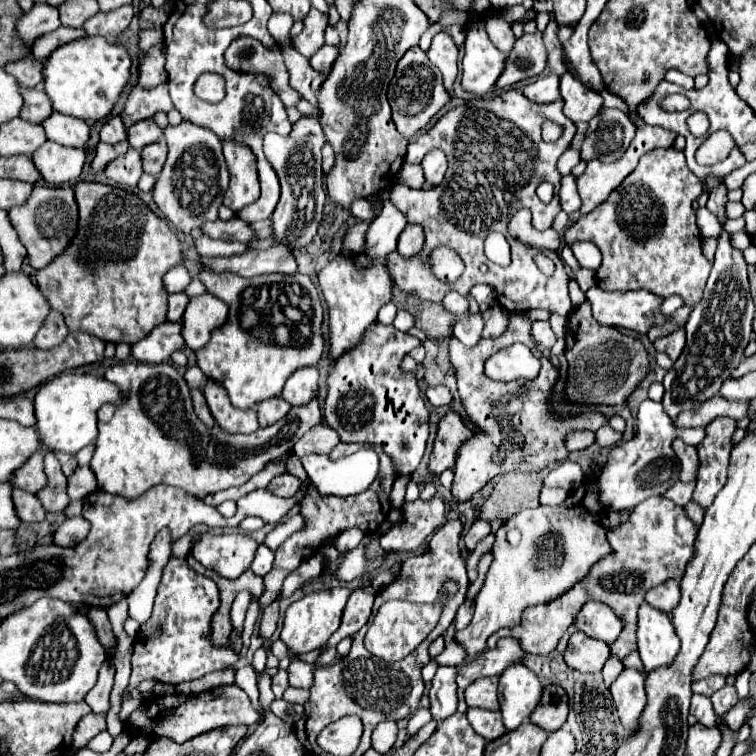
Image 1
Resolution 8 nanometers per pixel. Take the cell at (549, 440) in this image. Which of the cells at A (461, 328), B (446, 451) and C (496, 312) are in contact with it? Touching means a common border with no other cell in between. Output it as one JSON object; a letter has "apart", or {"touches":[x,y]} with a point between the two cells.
{"A":{"touches":[466,344]},"B":{"touches":[465,441]},"C":{"touches":[502,332]}}

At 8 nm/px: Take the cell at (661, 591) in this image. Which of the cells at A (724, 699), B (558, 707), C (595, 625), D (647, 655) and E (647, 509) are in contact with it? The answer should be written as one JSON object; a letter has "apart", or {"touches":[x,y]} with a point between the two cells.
{"A":"apart","B":"apart","C":"apart","D":{"touches":[657,608]},"E":{"touches":[658,584]}}

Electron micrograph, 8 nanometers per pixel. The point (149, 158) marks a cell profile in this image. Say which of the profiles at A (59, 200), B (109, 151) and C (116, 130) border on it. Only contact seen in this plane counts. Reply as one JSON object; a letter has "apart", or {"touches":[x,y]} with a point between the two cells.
{"A":"apart","B":"apart","C":"apart"}

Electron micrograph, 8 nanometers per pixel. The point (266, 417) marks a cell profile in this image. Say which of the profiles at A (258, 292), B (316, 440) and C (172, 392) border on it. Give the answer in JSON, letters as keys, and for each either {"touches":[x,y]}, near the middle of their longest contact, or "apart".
{"A":{"touches":[267,398]},"B":"apart","C":{"touches":[277,421]}}

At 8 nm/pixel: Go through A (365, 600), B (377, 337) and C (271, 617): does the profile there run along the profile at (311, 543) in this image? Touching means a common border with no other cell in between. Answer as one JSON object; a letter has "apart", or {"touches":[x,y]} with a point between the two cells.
{"A":"apart","B":{"touches":[390,459]},"C":{"touches":[269,603]}}

